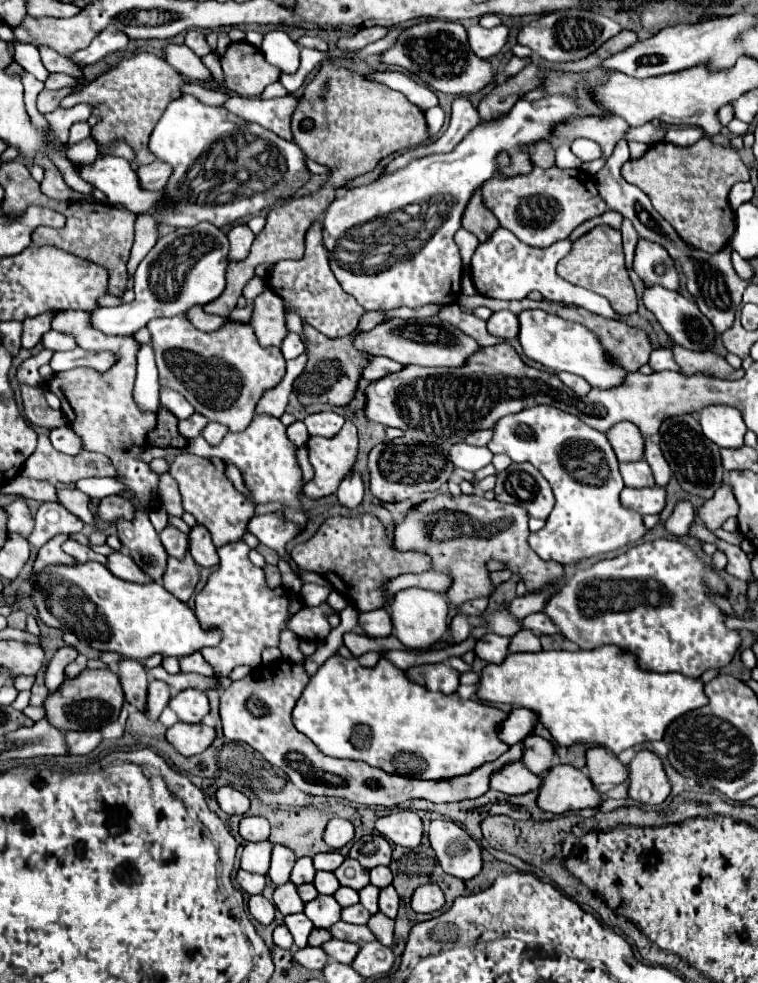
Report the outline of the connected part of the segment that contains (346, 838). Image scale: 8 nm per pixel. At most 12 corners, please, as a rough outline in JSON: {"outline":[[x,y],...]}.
{"outline":[[331,819],[325,843],[333,849],[345,847],[355,837],[353,823]]}

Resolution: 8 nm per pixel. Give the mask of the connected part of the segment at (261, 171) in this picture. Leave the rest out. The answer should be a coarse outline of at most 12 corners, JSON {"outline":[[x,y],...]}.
{"outline":[[193,95],[149,149],[173,165],[159,223],[223,227],[289,199],[303,151]]}

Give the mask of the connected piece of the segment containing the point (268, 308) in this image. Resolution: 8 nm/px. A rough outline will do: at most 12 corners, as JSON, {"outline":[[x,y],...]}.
{"outline":[[265,289],[251,325],[263,347],[287,335],[281,297]]}

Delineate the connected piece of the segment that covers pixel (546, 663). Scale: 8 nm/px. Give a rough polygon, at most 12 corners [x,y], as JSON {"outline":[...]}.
{"outline":[[615,645],[513,653],[481,701],[615,755],[709,703]]}

